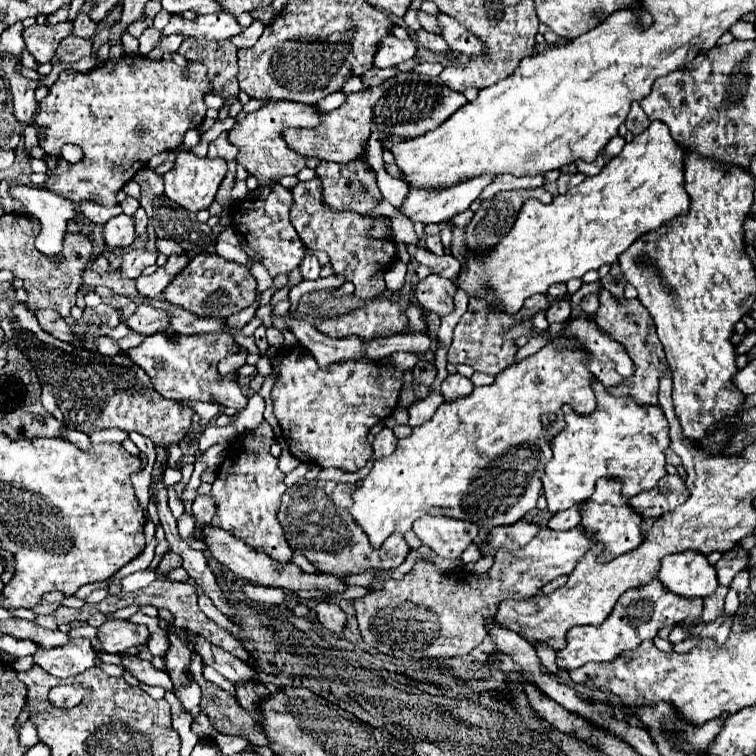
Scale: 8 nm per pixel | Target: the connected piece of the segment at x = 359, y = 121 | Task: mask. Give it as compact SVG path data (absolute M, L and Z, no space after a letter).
M400 73L396 79L390 79L378 87L364 89L346 97L346 101L322 115L318 127L312 129L284 129L282 137L296 153L304 157L316 157L336 163L346 163L362 157L362 143L372 131L402 135L406 139L424 135L426 131L442 125L452 113L456 113L462 105L466 105L466 97L458 91L448 89L444 83L424 83L424 79L416 73Z

